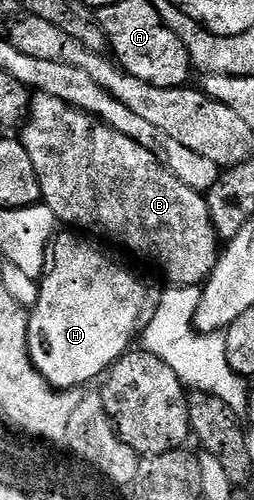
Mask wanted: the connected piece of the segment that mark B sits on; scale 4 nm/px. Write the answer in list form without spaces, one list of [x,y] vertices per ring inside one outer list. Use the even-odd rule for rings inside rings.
[[[43,91],[31,98],[18,139],[26,147],[34,163],[34,171],[38,171],[43,204],[54,211],[57,222],[64,224],[65,221],[68,224],[65,226],[80,231],[88,231],[84,229],[91,225],[100,225],[101,231],[110,240],[133,249],[140,257],[148,256],[168,276],[171,286],[200,287],[208,280],[218,260],[218,236],[205,194],[180,181],[160,164],[150,149],[139,145],[122,131],[101,123],[92,114],[84,113]]]

